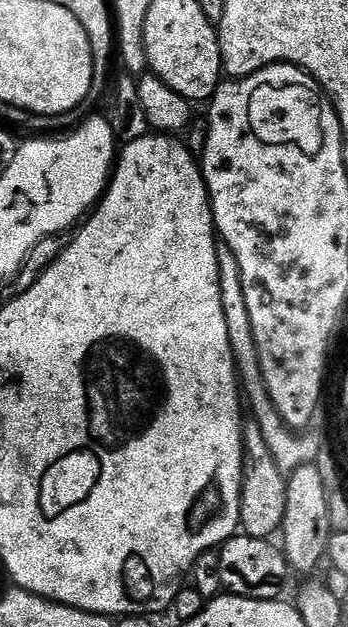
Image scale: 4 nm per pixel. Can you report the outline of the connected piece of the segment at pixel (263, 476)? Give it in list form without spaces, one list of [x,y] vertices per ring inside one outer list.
[[[254,420],[248,421],[243,427],[243,487],[239,517],[242,533],[250,538],[271,540],[282,531],[287,503],[287,480],[288,477],[282,475],[274,463],[269,447],[261,434],[261,428]]]

